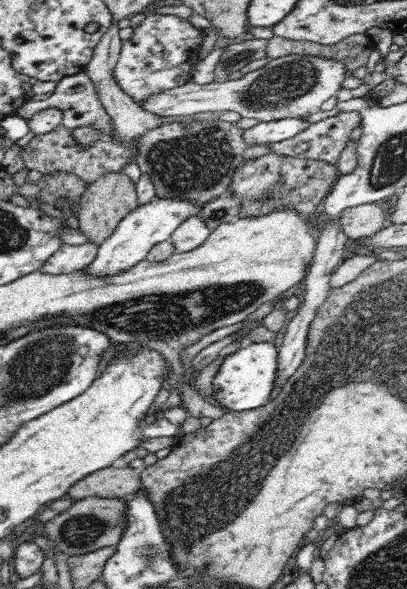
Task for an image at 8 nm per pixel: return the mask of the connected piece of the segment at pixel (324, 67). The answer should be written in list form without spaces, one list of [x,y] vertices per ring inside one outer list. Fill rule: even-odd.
[[[291,54],[269,60],[262,68],[250,71],[242,78],[226,82],[201,84],[187,82],[171,91],[154,94],[138,105],[145,111],[167,115],[191,115],[193,113],[235,111],[241,117],[260,122],[287,118],[307,118],[320,111],[321,105],[336,96],[349,73],[346,65],[328,57]]]

